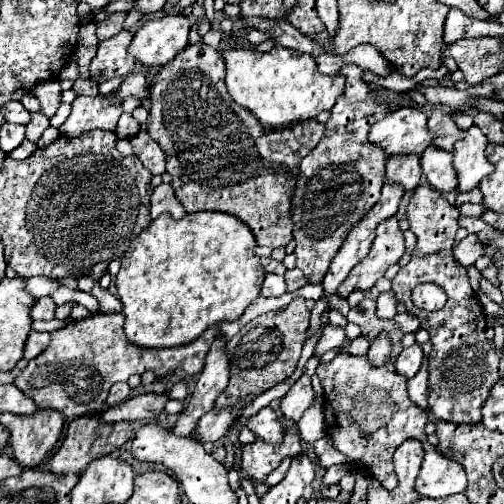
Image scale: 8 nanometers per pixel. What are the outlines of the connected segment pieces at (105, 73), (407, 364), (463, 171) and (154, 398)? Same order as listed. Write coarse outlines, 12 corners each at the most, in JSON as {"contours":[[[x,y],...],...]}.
{"contours":[[[130,31],[102,41],[90,79],[104,83],[134,71]],[[418,343],[404,349],[394,363],[396,373],[414,377],[422,365]],[[472,125],[456,141],[458,191],[478,187],[494,171],[488,139]],[[144,393],[100,413],[108,421],[158,419],[168,401],[164,395]]]}

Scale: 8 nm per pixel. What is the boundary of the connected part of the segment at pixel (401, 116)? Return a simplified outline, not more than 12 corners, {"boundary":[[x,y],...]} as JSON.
{"boundary":[[416,107],[388,113],[368,141],[386,157],[422,155],[432,143],[426,113]]}

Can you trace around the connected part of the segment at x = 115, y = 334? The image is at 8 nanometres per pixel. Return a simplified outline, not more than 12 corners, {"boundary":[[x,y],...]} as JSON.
{"boundary":[[124,313],[52,331],[14,385],[66,419],[100,413],[152,351]]}

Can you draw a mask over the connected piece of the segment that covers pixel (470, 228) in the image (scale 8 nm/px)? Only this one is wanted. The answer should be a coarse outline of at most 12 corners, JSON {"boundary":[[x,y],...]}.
{"boundary":[[460,217],[468,233],[480,233],[486,223],[480,217]]}

